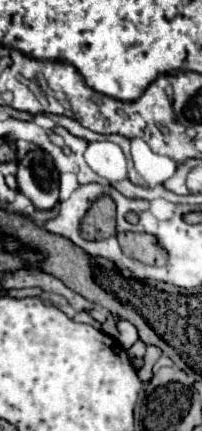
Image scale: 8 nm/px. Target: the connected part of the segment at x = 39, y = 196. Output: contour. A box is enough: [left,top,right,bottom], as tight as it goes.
[17,149,59,211]

